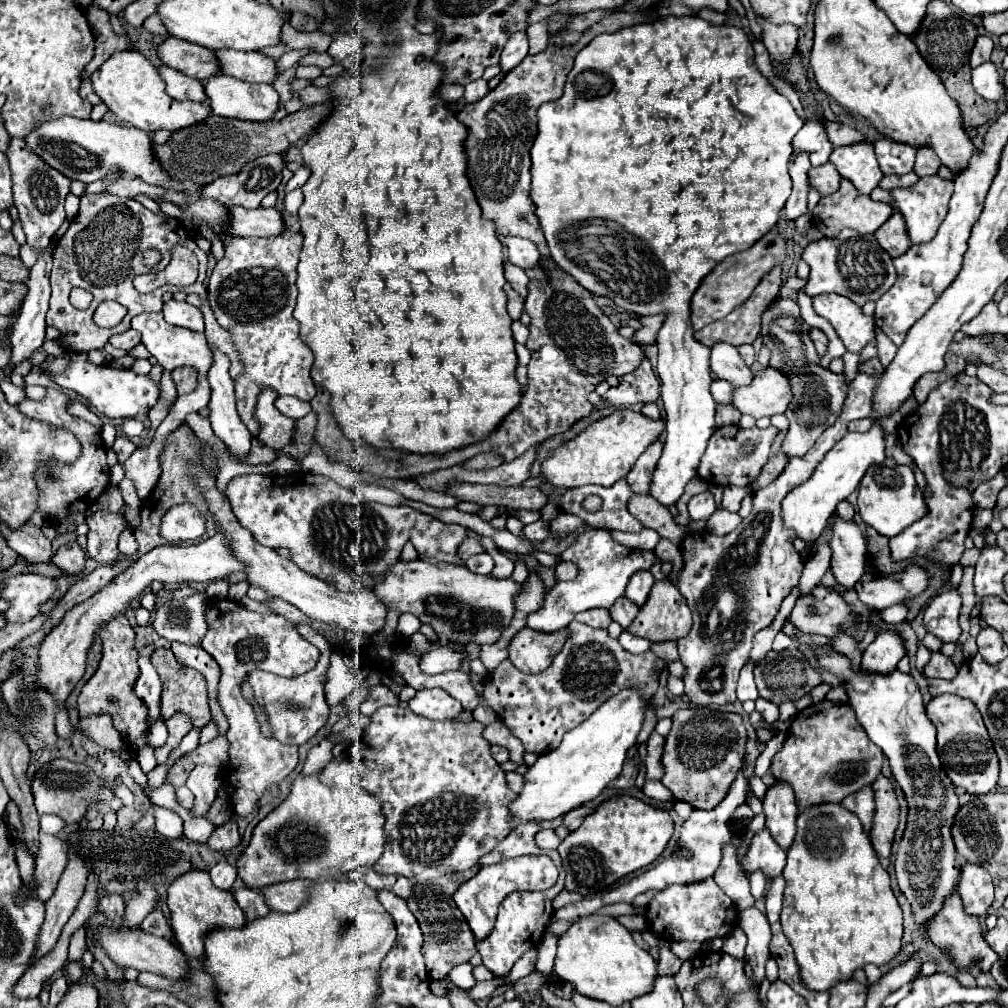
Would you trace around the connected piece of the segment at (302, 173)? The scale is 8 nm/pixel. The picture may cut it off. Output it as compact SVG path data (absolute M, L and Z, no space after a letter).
M300 166L300 168L294 172L294 176L288 180L288 184L286 184L286 192L296 190L296 188L302 188L302 184L304 184L308 178L310 178L310 170L308 170L308 166Z

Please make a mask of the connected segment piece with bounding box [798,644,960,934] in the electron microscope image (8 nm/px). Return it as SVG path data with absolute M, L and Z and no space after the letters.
M798 644L800 648L818 650L820 666L834 676L846 680L850 706L854 708L858 722L864 726L868 738L882 748L888 758L890 770L908 802L908 822L902 842L894 860L894 874L900 892L906 896L912 908L914 922L920 932L926 934L926 924L942 908L946 896L956 892L960 882L960 864L956 862L956 848L952 840L954 816L960 808L952 780L942 770L942 762L936 752L936 728L926 716L922 694L910 674L894 670L892 674L866 674L852 672L852 662L838 654L828 652L826 646Z

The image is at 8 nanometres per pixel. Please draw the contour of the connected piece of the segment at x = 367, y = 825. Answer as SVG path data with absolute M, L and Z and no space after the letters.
M318 774L296 776L292 782L292 790L288 798L272 810L264 820L258 822L254 828L252 840L244 854L238 860L238 876L244 880L248 888L264 888L278 882L288 880L328 880L340 874L346 874L360 866L372 866L384 852L384 814L382 814L382 800L368 794L360 786L328 786L322 784Z

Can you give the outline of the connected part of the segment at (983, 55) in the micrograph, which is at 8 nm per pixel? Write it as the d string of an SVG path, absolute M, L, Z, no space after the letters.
M978 36L976 38L976 44L972 48L972 54L970 54L970 66L976 68L984 60L988 60L990 54L992 54L992 48L994 48L994 42L988 36Z

